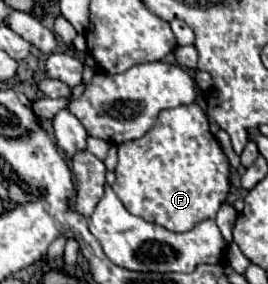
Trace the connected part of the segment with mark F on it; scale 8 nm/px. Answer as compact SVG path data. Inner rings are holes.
M188 104L164 110L156 124L138 140L118 146L118 166L114 170L116 182L112 190L128 212L148 222L160 224L170 232L188 232L208 218L216 218L220 206L230 192L230 164L222 152L216 136L208 128L206 110L200 104Z

